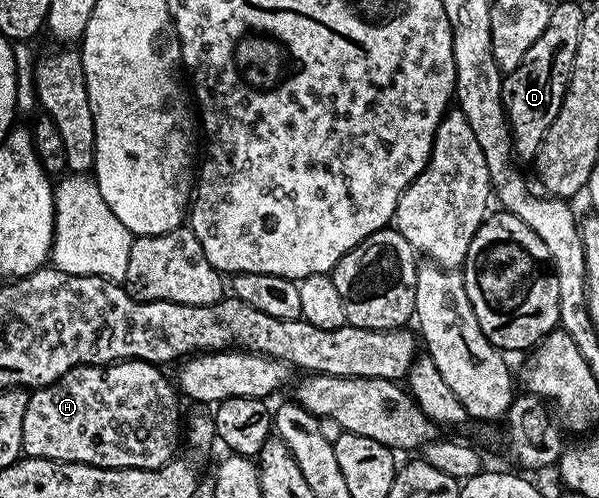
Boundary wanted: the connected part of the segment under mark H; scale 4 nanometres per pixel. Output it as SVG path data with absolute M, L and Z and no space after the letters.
M126 359L102 367L75 367L49 387L35 388L22 422L23 454L95 467L164 466L177 454L182 419L180 423L177 388L160 371L155 363Z

